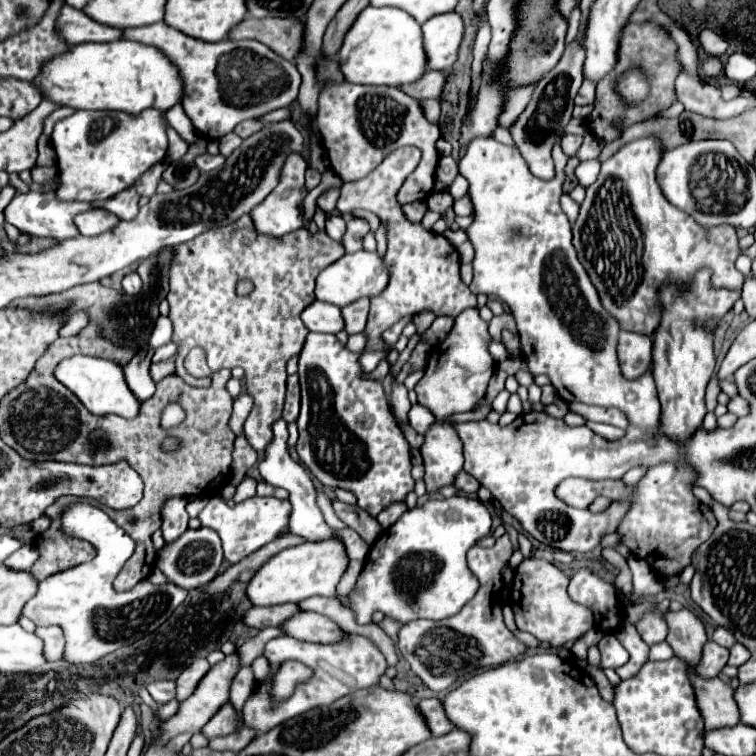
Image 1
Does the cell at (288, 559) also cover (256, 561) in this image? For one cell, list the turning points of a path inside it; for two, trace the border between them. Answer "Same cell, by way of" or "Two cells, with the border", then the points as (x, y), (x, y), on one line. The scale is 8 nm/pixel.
Two cells, with the border (249, 582), (272, 557), (279, 555), (288, 547), (295, 547), (296, 545), (307, 543), (307, 541)

